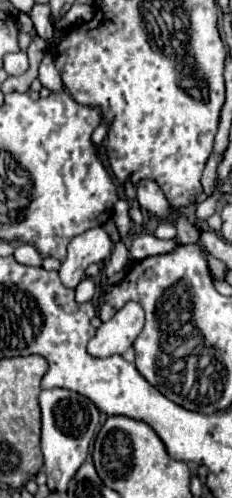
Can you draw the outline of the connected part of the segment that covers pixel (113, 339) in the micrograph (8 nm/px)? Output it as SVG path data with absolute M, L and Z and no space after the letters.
M126 302L108 322L104 322L96 336L88 342L88 352L96 358L124 354L134 344L144 328L144 308L138 302Z

